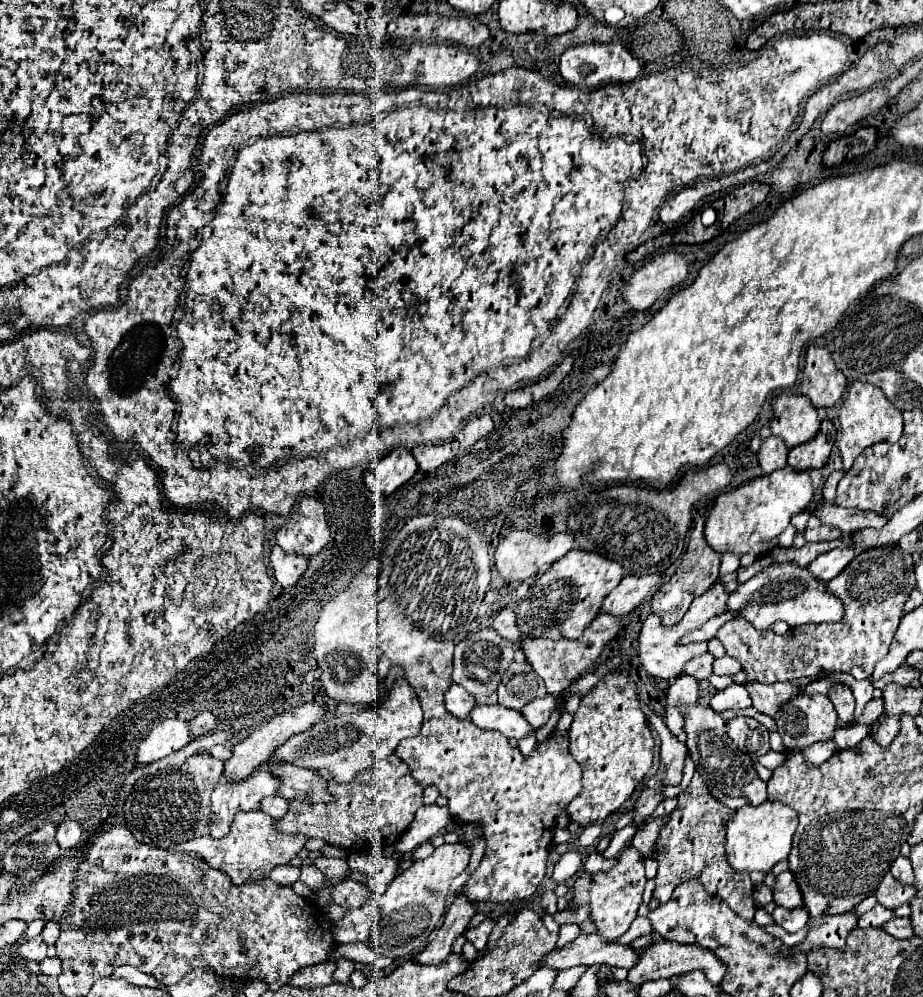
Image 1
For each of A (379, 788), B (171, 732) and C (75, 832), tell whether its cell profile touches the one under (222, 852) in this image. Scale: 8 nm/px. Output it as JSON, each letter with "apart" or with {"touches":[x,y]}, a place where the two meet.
{"A":{"touches":[288,833]},"B":"apart","C":"apart"}

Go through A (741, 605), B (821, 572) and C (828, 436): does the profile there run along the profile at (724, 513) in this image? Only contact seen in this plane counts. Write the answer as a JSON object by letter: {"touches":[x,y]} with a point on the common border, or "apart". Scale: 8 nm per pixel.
{"A":"apart","B":"apart","C":{"touches":[798,470]}}

